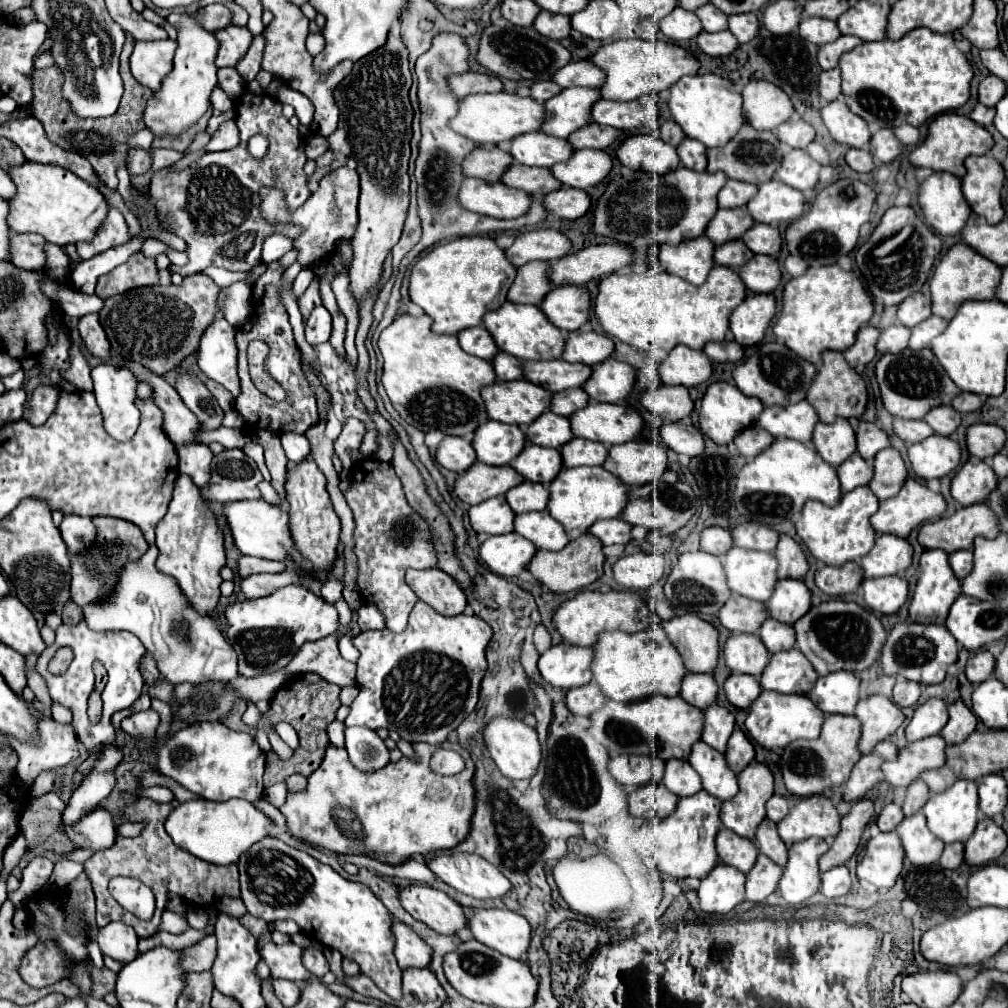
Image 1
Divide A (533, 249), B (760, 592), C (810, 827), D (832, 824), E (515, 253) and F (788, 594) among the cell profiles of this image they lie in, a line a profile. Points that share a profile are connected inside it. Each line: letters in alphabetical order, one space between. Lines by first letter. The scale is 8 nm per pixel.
A E
B
C D
F

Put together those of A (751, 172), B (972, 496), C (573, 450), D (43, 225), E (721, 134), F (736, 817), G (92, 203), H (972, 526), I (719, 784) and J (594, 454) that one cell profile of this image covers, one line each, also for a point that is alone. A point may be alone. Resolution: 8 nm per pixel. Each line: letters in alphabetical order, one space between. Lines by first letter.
A
B
C J
D G
E
F
H
I

